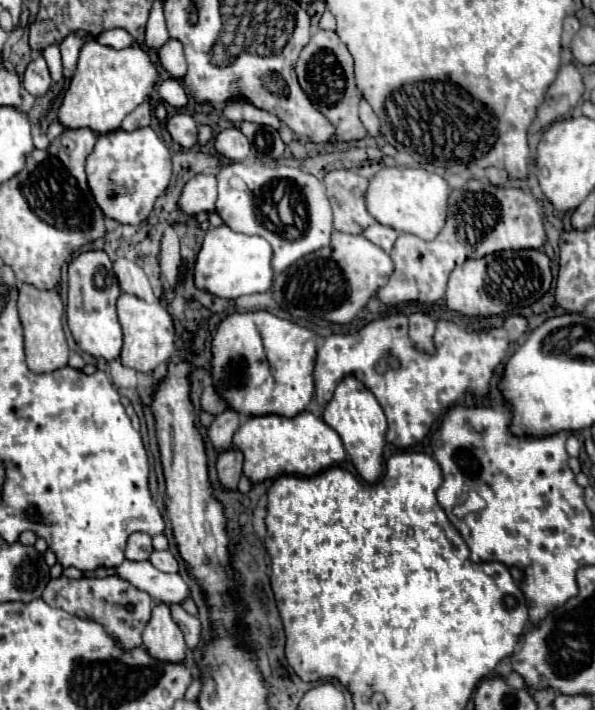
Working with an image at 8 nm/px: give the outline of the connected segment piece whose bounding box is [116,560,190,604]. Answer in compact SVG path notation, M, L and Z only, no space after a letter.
M124 560L116 568L116 576L148 592L156 602L164 602L164 604L180 604L190 594L186 582L178 574L160 572L148 560L142 562Z

